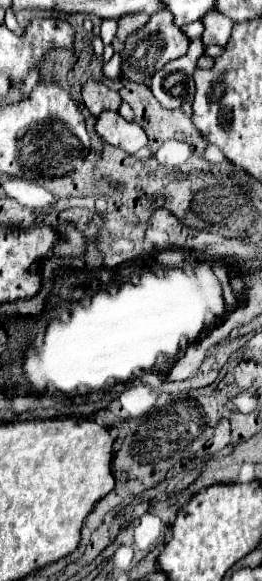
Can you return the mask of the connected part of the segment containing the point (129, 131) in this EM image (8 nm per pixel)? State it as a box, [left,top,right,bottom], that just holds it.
[95,111,147,155]

